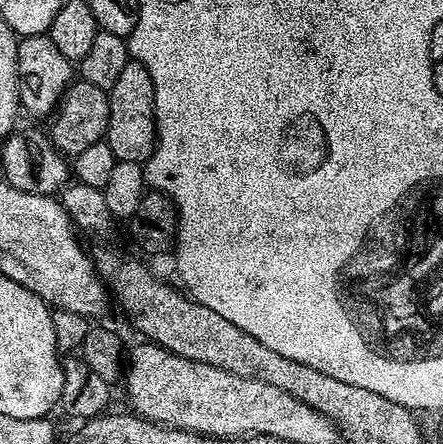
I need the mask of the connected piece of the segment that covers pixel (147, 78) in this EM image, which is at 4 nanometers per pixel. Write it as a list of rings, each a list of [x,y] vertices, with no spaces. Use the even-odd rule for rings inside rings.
[[[130,60],[123,67],[115,87],[107,90],[109,94],[109,126],[105,132],[105,140],[109,142],[111,151],[115,151],[118,161],[148,161],[157,146],[157,124],[153,114],[155,91],[151,83],[151,75],[147,75],[147,67]]]

